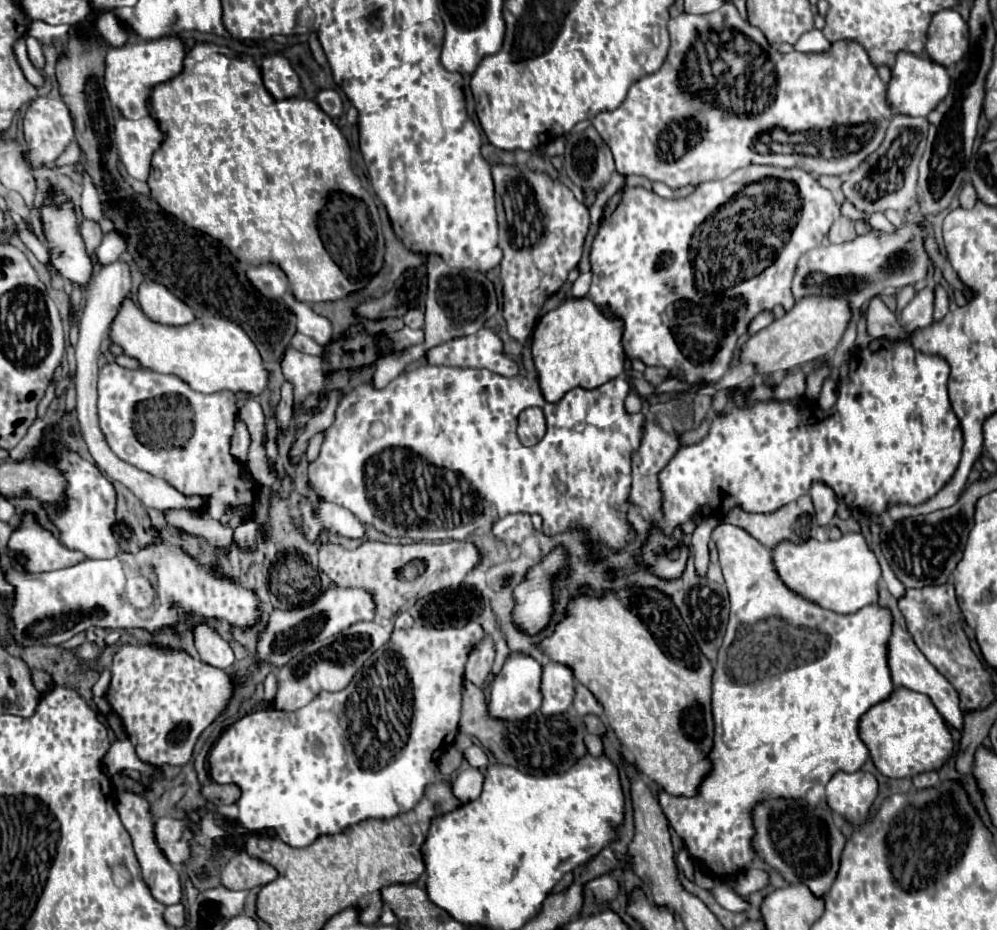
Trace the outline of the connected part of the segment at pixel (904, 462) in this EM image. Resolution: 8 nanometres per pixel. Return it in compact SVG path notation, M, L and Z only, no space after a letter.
M874 339L870 341L868 347L856 349L852 359L850 359L850 373L848 379L844 383L840 383L838 387L838 401L836 405L830 409L830 415L816 421L812 425L810 413L806 413L806 409L798 409L796 403L792 401L768 401L768 403L756 403L752 407L746 409L738 409L738 407L730 407L726 413L720 413L716 417L716 421L710 425L710 433L708 437L704 437L704 441L700 441L698 445L688 445L688 447L680 447L678 453L672 457L672 461L662 469L660 473L660 487L664 493L664 519L670 527L680 525L686 535L692 535L696 521L702 515L714 515L714 517L722 517L728 513L728 509L732 505L740 505L744 511L750 513L772 513L776 509L780 509L782 505L796 501L800 495L806 495L812 481L822 481L826 485L830 485L836 493L836 497L846 503L848 507L856 507L856 509L864 509L870 515L882 515L886 513L886 505L888 503L906 503L906 505L920 505L924 501L928 501L930 497L934 497L954 475L958 463L960 463L960 453L962 453L962 429L960 429L960 421L956 417L956 413L950 407L950 399L948 399L948 375L950 375L950 365L944 361L944 357L938 355L926 355L922 351L916 351L910 341L888 341L888 339Z

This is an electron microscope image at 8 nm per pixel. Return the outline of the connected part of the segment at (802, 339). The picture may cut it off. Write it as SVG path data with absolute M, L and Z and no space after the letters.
M804 297L784 317L772 321L762 331L754 333L740 349L740 363L752 363L756 375L790 371L796 365L828 355L840 343L850 321L850 309L838 297Z

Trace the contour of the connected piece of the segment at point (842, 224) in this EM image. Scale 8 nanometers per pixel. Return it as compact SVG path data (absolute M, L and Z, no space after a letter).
M840 217L832 229L830 229L830 243L844 243L844 241L852 241L856 237L854 231L854 221L848 217Z

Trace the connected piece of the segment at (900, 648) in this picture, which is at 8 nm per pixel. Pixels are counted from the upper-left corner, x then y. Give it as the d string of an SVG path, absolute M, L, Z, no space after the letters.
M894 621L894 629L888 641L888 669L890 669L890 677L894 687L902 685L908 687L912 691L924 693L932 699L934 707L938 709L938 713L952 725L952 727L962 727L962 711L958 707L958 693L956 689L946 681L946 677L942 677L932 665L930 661L926 661L926 657L922 655L922 651L916 647L916 643L912 641L912 637Z

